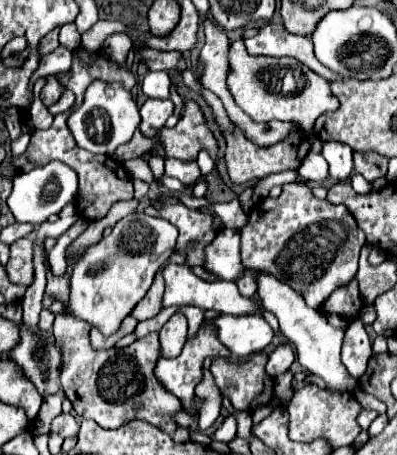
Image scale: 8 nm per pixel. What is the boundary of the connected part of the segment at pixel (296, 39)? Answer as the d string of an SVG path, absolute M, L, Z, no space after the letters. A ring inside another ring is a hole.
M268 23L268 25L264 25L254 37L244 39L244 43L246 43L246 49L248 49L250 55L294 57L296 61L304 63L306 67L310 67L314 73L318 73L320 77L324 77L328 81L342 79L334 71L330 71L328 67L324 67L322 63L318 63L318 59L314 57L314 51L312 51L310 37L292 35L280 23Z

